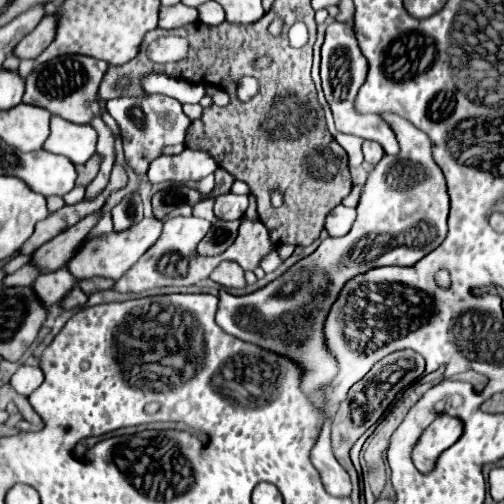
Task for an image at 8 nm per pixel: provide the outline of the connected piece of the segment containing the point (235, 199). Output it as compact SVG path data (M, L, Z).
M232 192L214 198L214 214L220 220L238 220L248 208L248 196L236 196Z

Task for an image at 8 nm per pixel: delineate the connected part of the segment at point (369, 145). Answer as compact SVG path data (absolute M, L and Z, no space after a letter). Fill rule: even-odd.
M366 140L362 150L364 150L364 160L370 162L370 164L378 164L382 160L382 156L384 156L384 150L382 150L382 146L378 142Z

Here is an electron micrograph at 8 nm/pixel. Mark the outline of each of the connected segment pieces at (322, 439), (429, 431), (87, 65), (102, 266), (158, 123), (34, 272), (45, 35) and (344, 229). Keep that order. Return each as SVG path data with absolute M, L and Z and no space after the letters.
M330 420L324 424L324 428L316 440L316 446L312 450L312 464L320 472L324 488L332 496L350 496L350 492L352 492L350 476L338 464L338 460L334 458L332 448L330 448Z
M448 414L438 416L418 438L412 450L412 462L420 472L430 472L438 460L438 456L458 442L462 436L462 422Z
M62 56L50 62L38 64L32 70L32 74L26 78L24 102L46 108L48 112L58 114L68 122L88 124L94 114L100 114L96 98L98 98L98 86L106 68L108 64L104 64L104 60L96 60L90 56Z
M144 218L142 222L134 224L128 230L122 230L122 232L112 232L112 234L102 234L102 236L88 236L78 246L72 260L68 260L66 268L74 276L76 282L86 280L86 278L96 278L96 276L118 280L158 240L160 232L162 232L162 222L158 218Z
M148 94L142 98L114 98L108 102L108 112L116 120L120 134L122 134L122 146L126 164L138 174L146 174L148 166L154 158L162 156L162 150L166 146L176 146L184 142L190 118L182 112L182 104L174 98L162 96L162 94Z
M26 264L26 266L22 266L20 270L16 270L14 274L8 274L2 284L4 284L6 288L10 288L10 286L30 286L38 276L40 276L38 268L34 268L32 264Z
M44 16L40 24L30 34L26 34L26 38L20 40L20 44L14 48L14 54L22 60L38 58L48 48L48 44L52 44L56 36L56 28L58 28L56 22L58 22L56 16Z
M340 204L326 216L324 228L330 236L344 236L344 234L348 234L348 228L352 226L354 218L356 218L356 210Z

